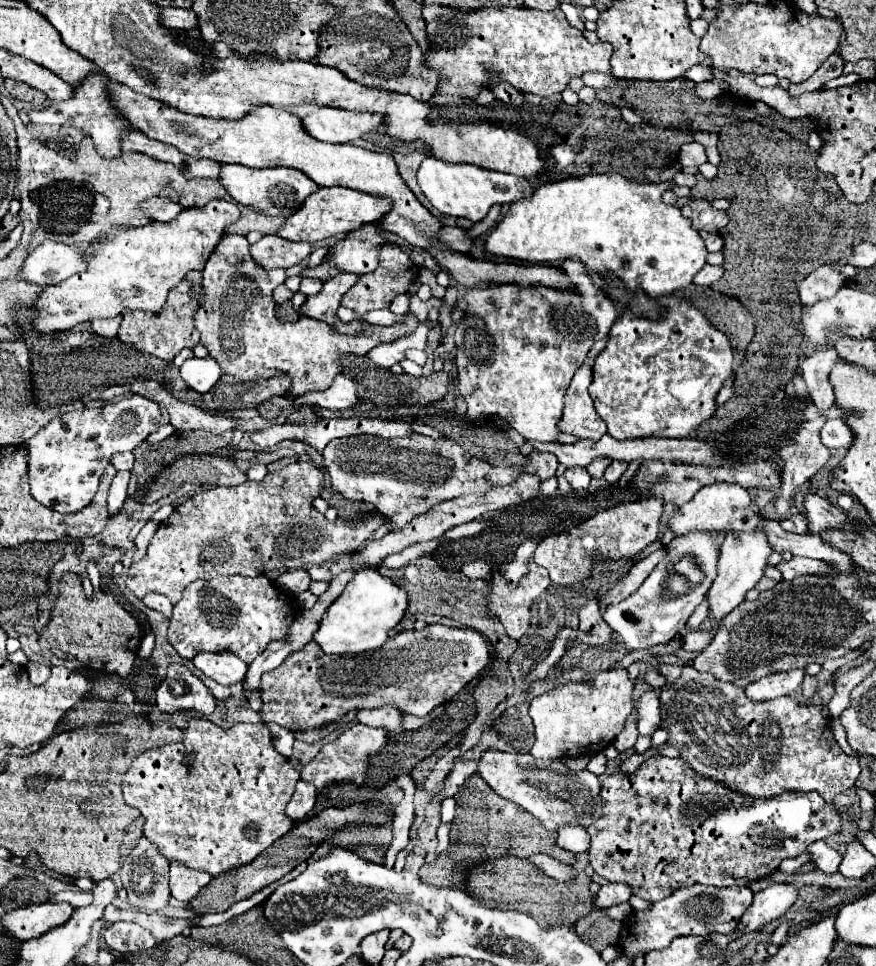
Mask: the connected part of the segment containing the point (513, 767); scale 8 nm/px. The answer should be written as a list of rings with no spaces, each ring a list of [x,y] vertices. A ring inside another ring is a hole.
[[[489,749],[483,753],[479,761],[481,777],[491,785],[491,789],[521,805],[525,811],[533,813],[547,829],[557,831],[561,825],[577,823],[581,827],[589,827],[593,817],[601,817],[601,781],[597,775],[585,771],[569,771],[563,761],[535,761],[529,753],[503,753]]]

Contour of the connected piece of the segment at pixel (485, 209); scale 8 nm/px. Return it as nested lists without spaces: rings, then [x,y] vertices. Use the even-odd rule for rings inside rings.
[[[427,155],[425,161],[421,163],[421,167],[417,171],[417,181],[419,181],[425,197],[437,211],[441,211],[445,215],[465,217],[473,223],[483,221],[493,205],[511,205],[515,201],[521,201],[521,199],[527,199],[533,195],[533,187],[527,179],[487,171],[487,169],[481,169],[477,165],[467,165],[467,163],[449,165],[441,159],[435,159],[433,155]]]

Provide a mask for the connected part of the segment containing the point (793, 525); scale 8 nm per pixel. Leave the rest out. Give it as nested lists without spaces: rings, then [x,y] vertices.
[[[793,513],[791,517],[783,519],[781,521],[781,527],[789,533],[807,533],[807,521],[805,521],[805,515],[801,513]]]

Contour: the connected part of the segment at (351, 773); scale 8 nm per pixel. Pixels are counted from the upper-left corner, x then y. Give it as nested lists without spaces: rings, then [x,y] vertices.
[[[357,723],[351,729],[347,729],[345,733],[341,733],[341,737],[337,741],[325,745],[317,753],[315,759],[301,765],[299,779],[313,783],[317,789],[323,789],[323,787],[327,787],[331,783],[337,783],[337,781],[349,781],[349,779],[355,781],[357,785],[361,785],[361,781],[365,781],[365,771],[367,771],[369,757],[375,755],[385,745],[385,739],[387,739],[385,729],[373,729],[373,727]]]

